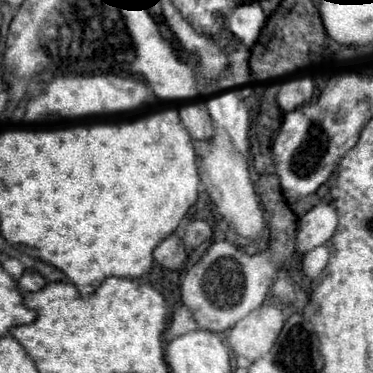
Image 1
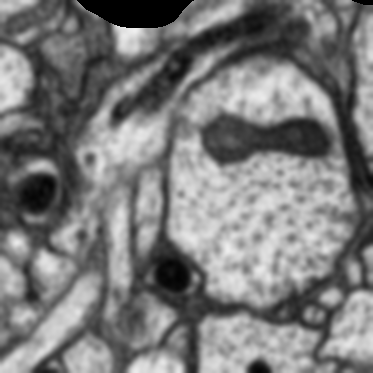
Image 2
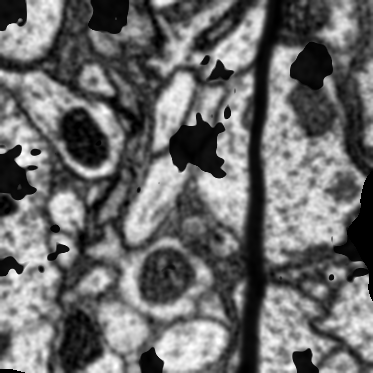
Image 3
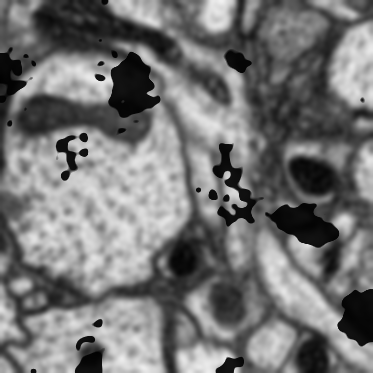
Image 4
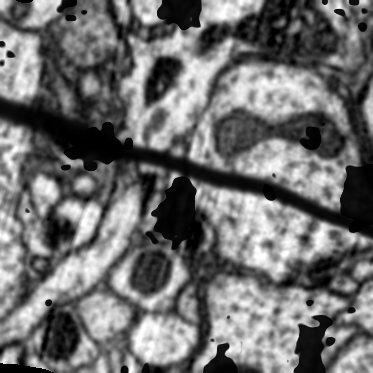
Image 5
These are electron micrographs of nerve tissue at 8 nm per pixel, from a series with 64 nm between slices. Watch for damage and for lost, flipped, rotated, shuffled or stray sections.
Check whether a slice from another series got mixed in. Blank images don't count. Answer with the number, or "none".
none

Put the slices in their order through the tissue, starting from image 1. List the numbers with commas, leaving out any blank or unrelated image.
1, 3, 5, 4, 2

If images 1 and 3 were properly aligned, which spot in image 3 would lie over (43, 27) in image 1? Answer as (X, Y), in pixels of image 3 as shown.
(323, 4)

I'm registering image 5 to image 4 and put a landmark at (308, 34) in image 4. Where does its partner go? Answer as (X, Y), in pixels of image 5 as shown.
(68, 40)

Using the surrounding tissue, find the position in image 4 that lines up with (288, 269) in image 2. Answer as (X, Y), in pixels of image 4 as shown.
(69, 258)

